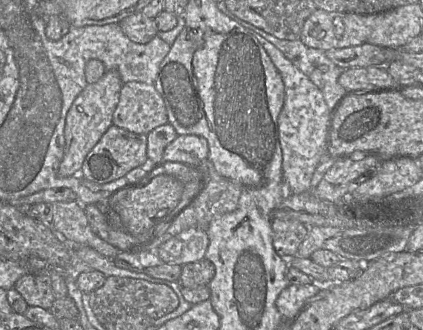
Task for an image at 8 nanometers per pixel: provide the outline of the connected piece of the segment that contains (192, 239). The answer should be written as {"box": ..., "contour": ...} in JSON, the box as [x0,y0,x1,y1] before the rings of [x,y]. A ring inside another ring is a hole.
{"box":[155,228,208,266],"contour":[[[190,228],[171,237],[155,251],[163,263],[183,266],[203,260],[208,244],[206,230]]]}

